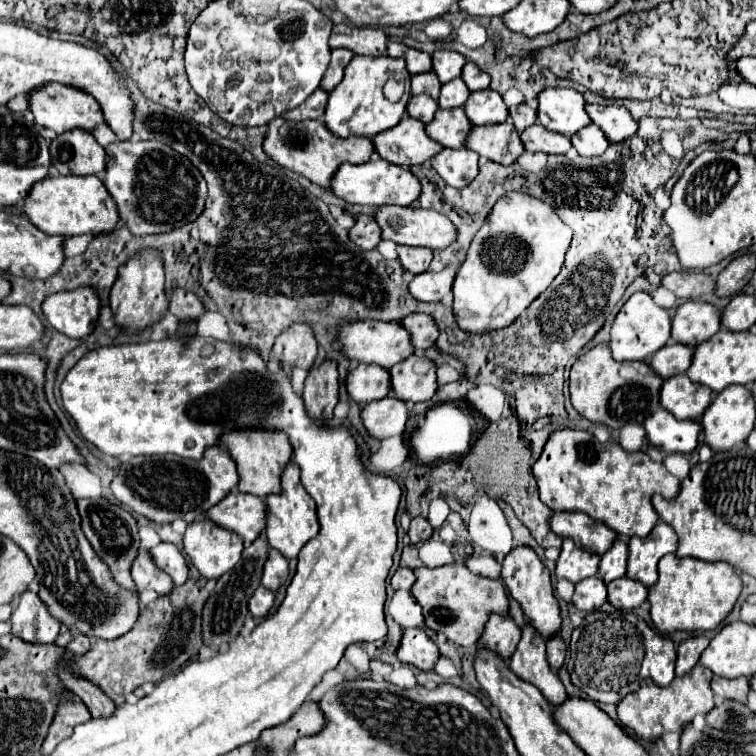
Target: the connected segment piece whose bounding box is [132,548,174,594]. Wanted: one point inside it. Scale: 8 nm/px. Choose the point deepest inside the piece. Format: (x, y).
(144, 572)

